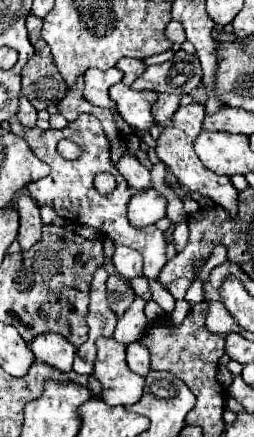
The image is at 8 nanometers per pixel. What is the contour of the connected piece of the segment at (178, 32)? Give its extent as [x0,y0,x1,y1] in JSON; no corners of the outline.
[166,20,186,44]

